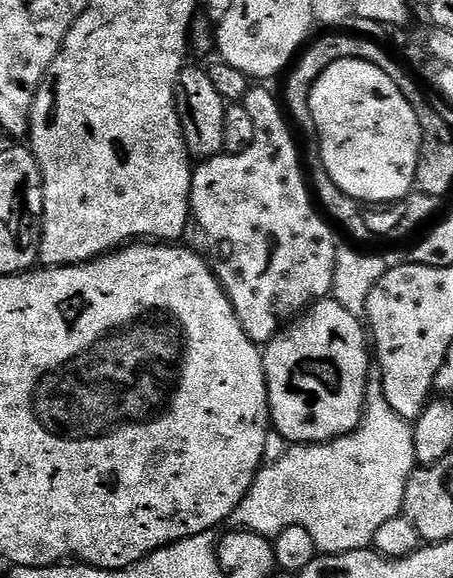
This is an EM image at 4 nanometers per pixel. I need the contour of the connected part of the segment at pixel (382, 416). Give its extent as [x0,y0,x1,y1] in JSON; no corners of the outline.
[231,364,417,555]

